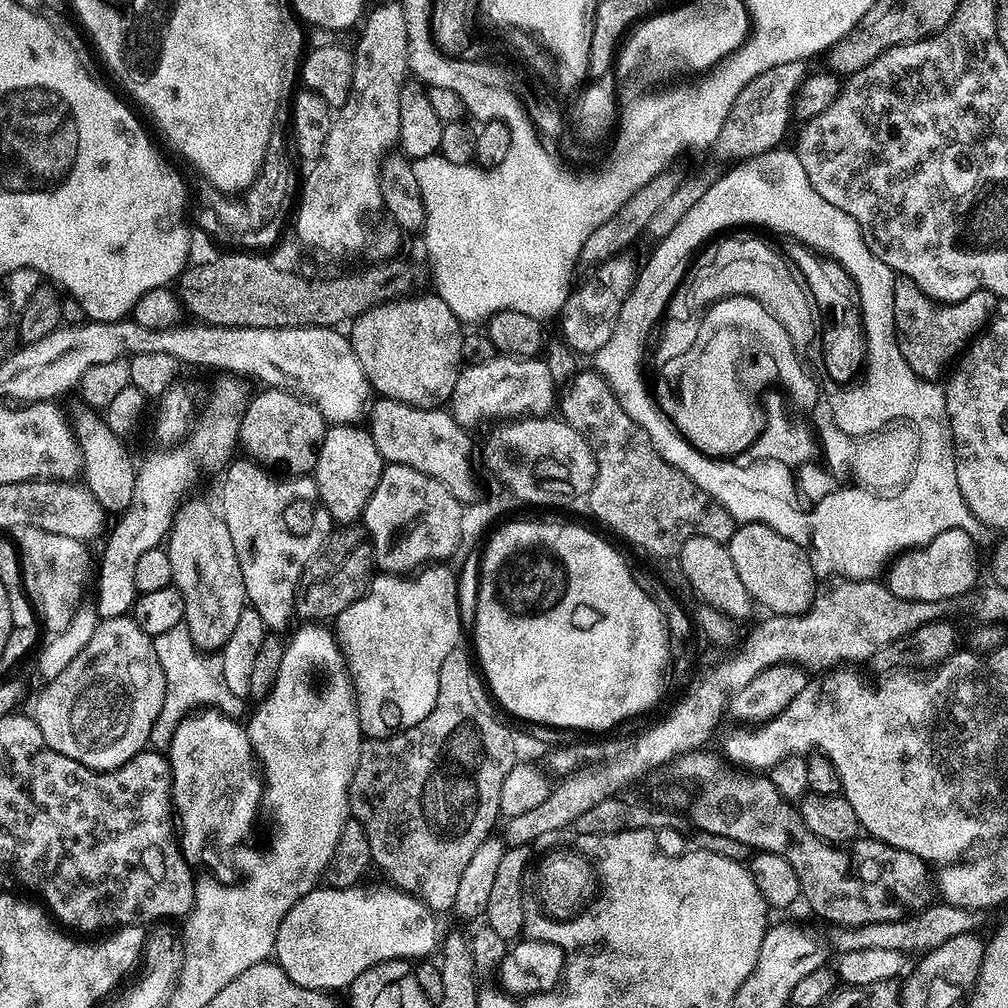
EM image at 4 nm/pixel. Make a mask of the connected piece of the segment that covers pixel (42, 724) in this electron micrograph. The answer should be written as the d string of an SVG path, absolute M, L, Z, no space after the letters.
M131 615L101 619L90 642L53 677L41 690L34 711L36 725L42 730L42 738L46 738L46 746L97 772L113 772L149 747L150 730L154 730L154 722L166 698L166 678L158 654L154 654L152 637L144 633Z

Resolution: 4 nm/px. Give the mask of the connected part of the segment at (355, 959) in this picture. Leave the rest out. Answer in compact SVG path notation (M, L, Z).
M317 886L311 888L307 894L298 902L294 902L294 906L290 906L290 910L282 920L282 924L278 927L278 934L275 946L274 960L279 964L281 970L290 979L303 988L310 990L318 990L319 992L331 993L332 988L347 989L358 978L358 974L362 974L366 969L372 968L375 964L385 964L387 960L407 960L415 961L417 958L428 958L433 955L431 953L438 948L438 936L436 940L436 920L437 917L428 907L419 900L418 897L410 895L409 892L402 892L395 886L387 886L388 888L364 888L365 886L357 886L355 888L329 888L327 886Z

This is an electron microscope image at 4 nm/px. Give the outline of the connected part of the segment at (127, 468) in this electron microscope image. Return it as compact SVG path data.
M89 406L82 407L74 416L74 431L76 440L80 443L80 454L82 457L82 474L85 475L86 486L94 494L101 505L111 513L123 513L125 508L132 505L134 494L134 482L136 481L137 465L132 464L132 456L123 439L115 435L107 424L105 417L97 409Z

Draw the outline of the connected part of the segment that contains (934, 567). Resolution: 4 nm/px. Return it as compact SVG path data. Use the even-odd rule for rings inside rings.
M955 528L938 534L922 548L901 552L892 561L886 572L886 583L898 598L938 602L955 600L977 587L976 580L976 543L966 530Z

